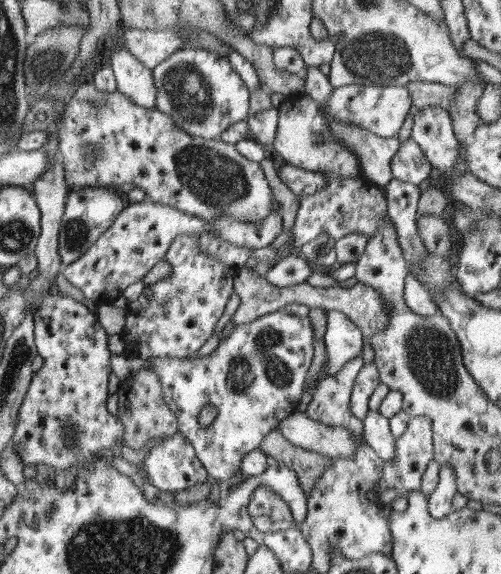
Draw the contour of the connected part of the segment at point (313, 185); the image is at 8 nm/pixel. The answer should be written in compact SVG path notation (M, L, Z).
M289 163L281 165L277 170L279 178L297 196L311 195L311 193L315 193L327 185L325 176L320 172L306 171Z

